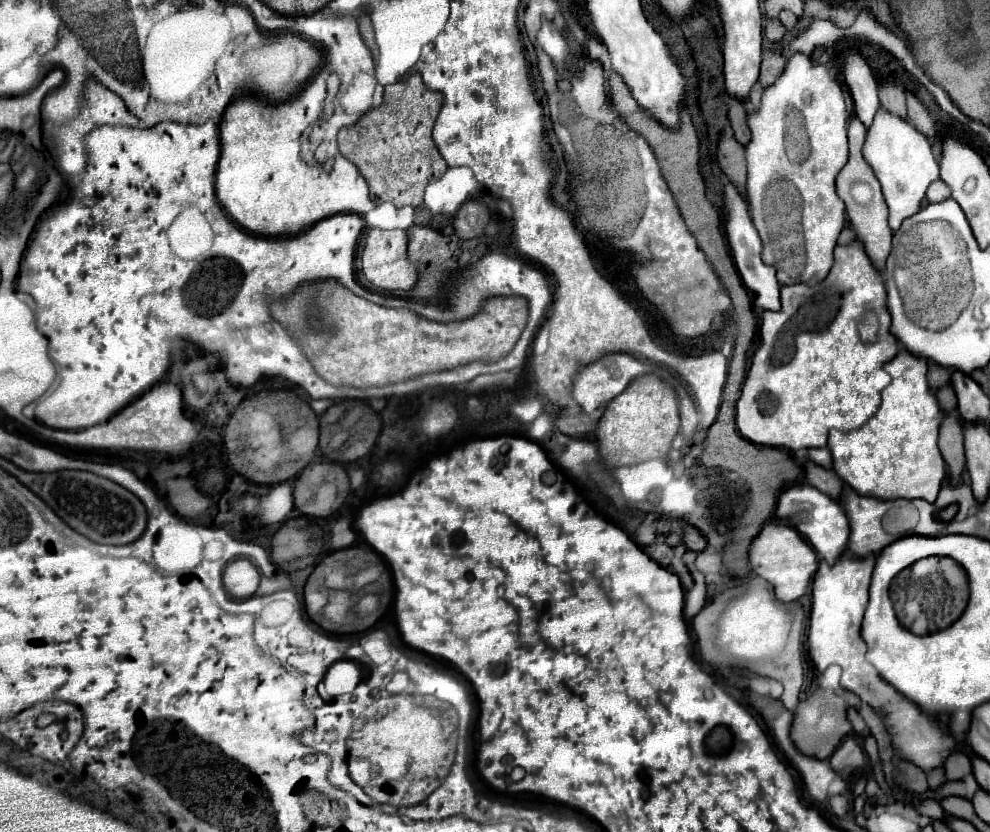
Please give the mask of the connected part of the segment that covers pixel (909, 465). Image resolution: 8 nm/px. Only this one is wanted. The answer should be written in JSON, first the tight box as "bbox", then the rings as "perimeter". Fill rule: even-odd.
{"bbox":[828,352,946,502],"perimeter":[[[900,352],[892,362],[886,362],[886,370],[892,376],[892,382],[886,386],[886,390],[882,390],[882,402],[874,418],[868,418],[860,430],[830,430],[828,448],[832,452],[834,470],[860,496],[876,496],[882,500],[922,498],[926,502],[934,502],[946,478],[946,462],[938,448],[938,430],[944,420],[944,412],[934,392],[928,388],[928,362],[918,362],[918,358],[910,358],[910,354]]]}

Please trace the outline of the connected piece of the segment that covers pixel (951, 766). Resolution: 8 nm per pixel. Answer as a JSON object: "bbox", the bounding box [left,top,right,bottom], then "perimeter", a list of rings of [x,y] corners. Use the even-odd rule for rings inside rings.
{"bbox":[946,752,972,780],"perimeter":[[[956,752],[946,760],[946,780],[964,780],[972,776],[972,760],[966,752]]]}

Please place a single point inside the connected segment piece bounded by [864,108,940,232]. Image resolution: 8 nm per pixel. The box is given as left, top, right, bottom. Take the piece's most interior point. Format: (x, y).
(902, 159)

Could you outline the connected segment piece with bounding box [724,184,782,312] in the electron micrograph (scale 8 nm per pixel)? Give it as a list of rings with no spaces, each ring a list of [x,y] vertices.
[[[726,184],[724,186],[724,206],[726,206],[726,236],[728,236],[728,244],[730,244],[730,250],[734,254],[734,262],[736,262],[736,268],[744,280],[744,284],[748,286],[750,294],[752,294],[752,300],[754,300],[754,306],[762,308],[762,310],[780,310],[780,284],[778,284],[778,278],[776,278],[776,270],[774,266],[768,266],[764,264],[762,260],[762,240],[750,220],[750,214],[748,214],[748,206],[746,202],[742,200],[742,196],[736,192],[734,184]]]

